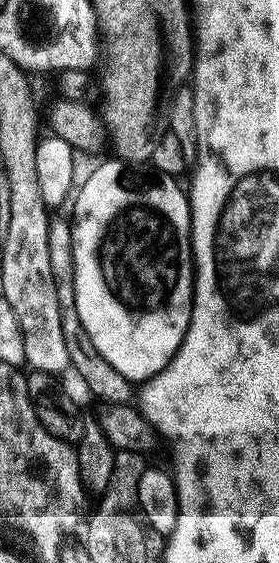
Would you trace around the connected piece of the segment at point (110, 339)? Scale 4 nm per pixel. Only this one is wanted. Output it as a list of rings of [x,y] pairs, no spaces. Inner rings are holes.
[[[113,161],[114,163],[102,163],[90,176],[86,179],[86,184],[82,188],[79,186],[76,191],[76,198],[73,200],[74,203],[74,215],[73,219],[73,229],[74,229],[74,284],[76,285],[76,313],[80,313],[80,321],[84,325],[84,329],[88,333],[88,337],[92,337],[92,345],[96,345],[96,349],[100,353],[100,357],[104,357],[104,361],[108,361],[108,365],[112,365],[112,369],[116,369],[125,379],[131,381],[145,381],[151,379],[158,372],[164,370],[169,364],[170,359],[178,351],[178,346],[182,343],[183,337],[186,335],[186,330],[190,324],[190,314],[194,308],[194,256],[192,254],[192,248],[190,246],[190,200],[188,198],[187,192],[178,184],[179,180],[174,177],[153,177],[154,179],[149,179],[146,175],[133,175],[130,170],[127,169],[121,162]]]

